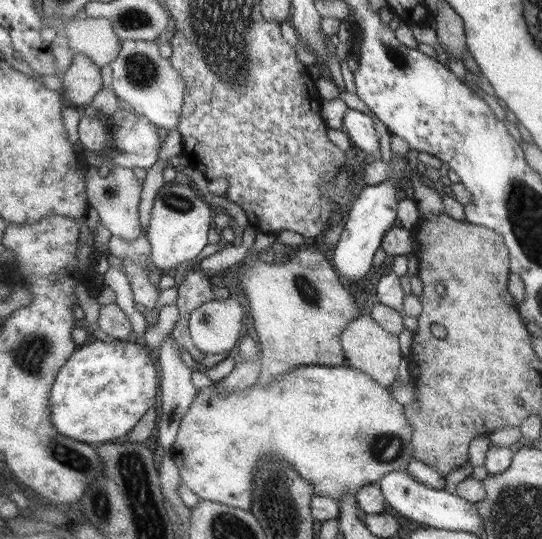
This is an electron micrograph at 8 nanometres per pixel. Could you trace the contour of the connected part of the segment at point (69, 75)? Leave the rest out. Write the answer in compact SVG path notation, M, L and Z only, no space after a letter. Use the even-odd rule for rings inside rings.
M75 54L67 72L61 77L63 89L60 90L63 101L68 101L71 107L82 109L87 107L92 99L102 90L103 79L101 78L101 69L92 62L91 58L83 54Z

